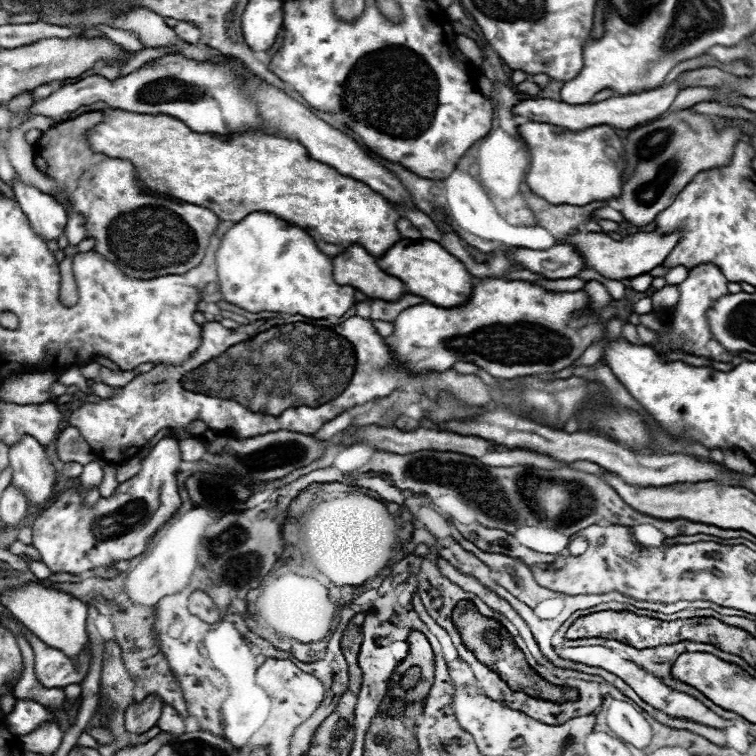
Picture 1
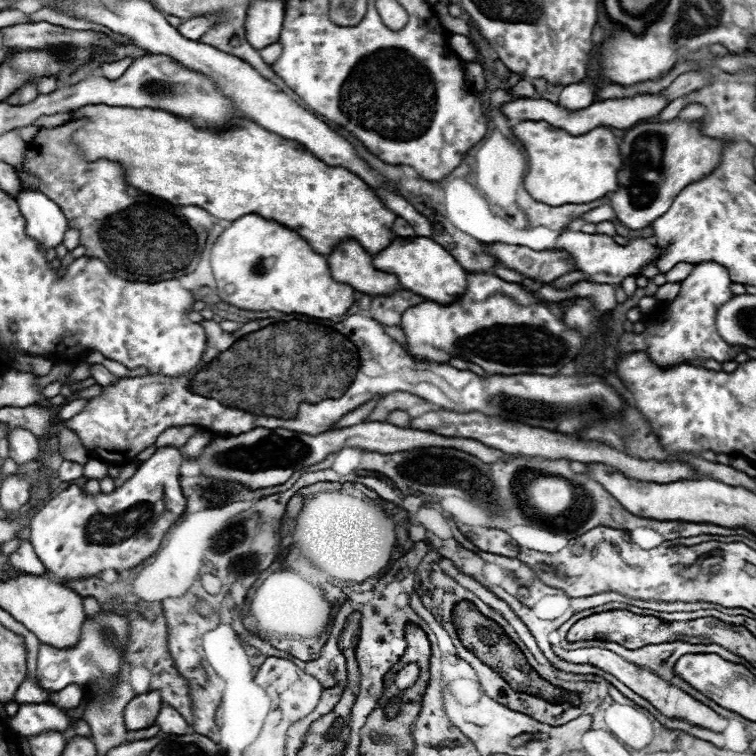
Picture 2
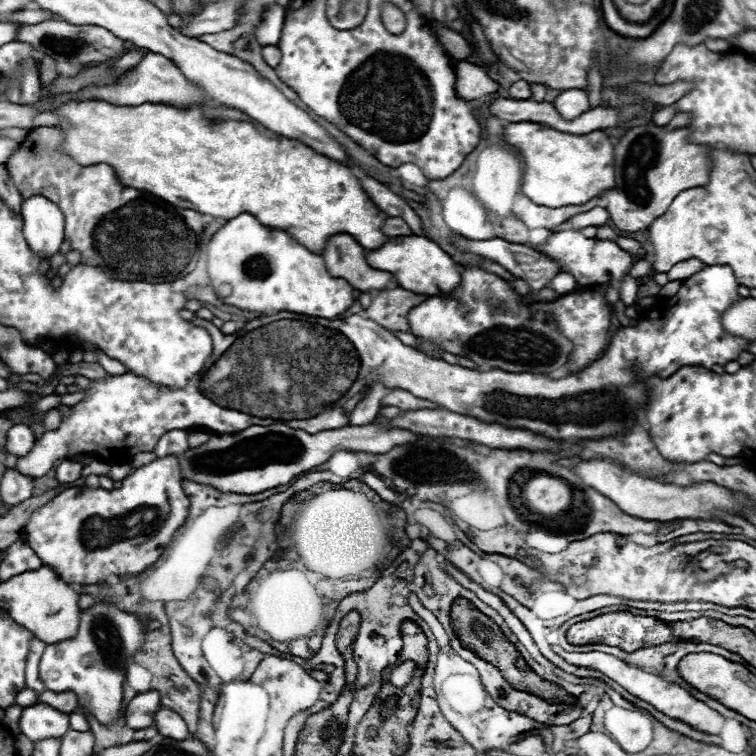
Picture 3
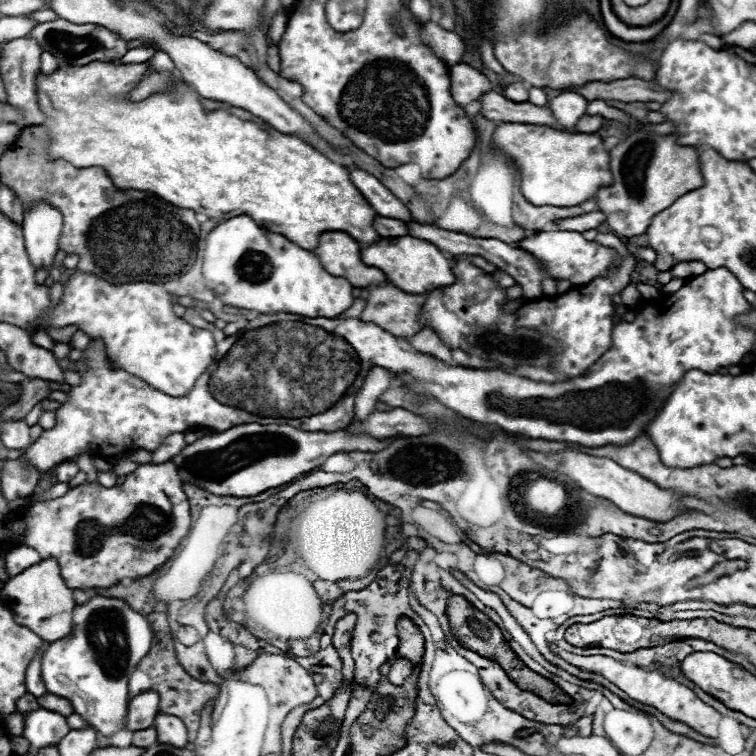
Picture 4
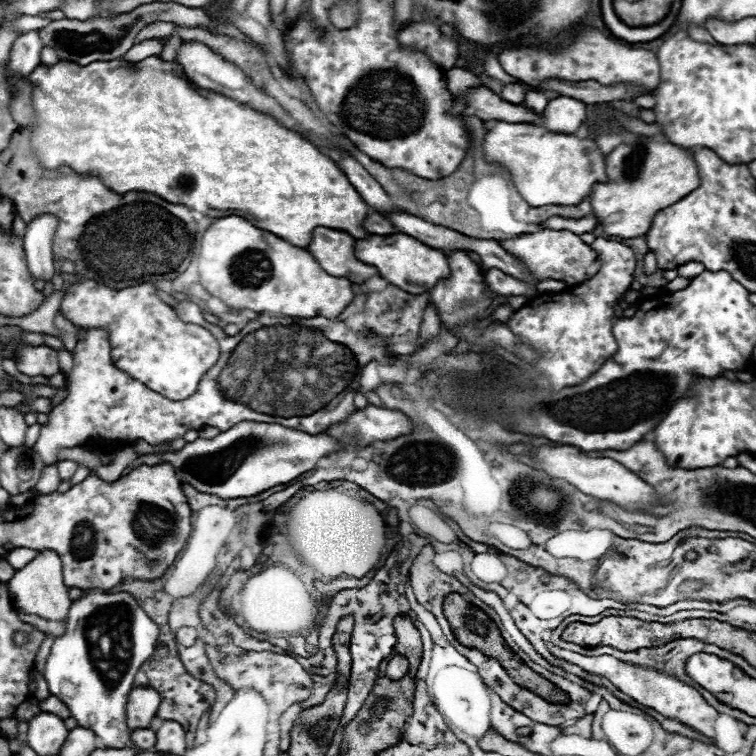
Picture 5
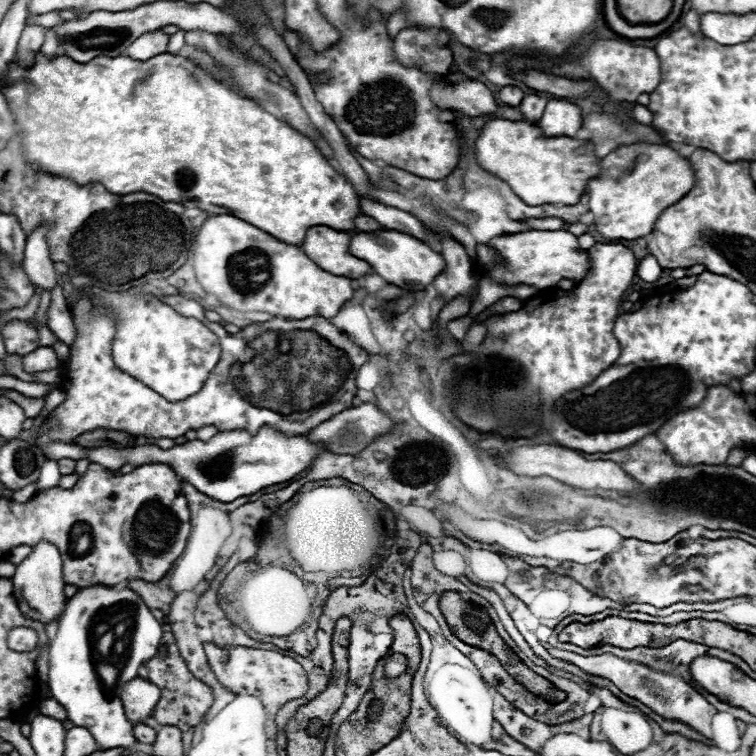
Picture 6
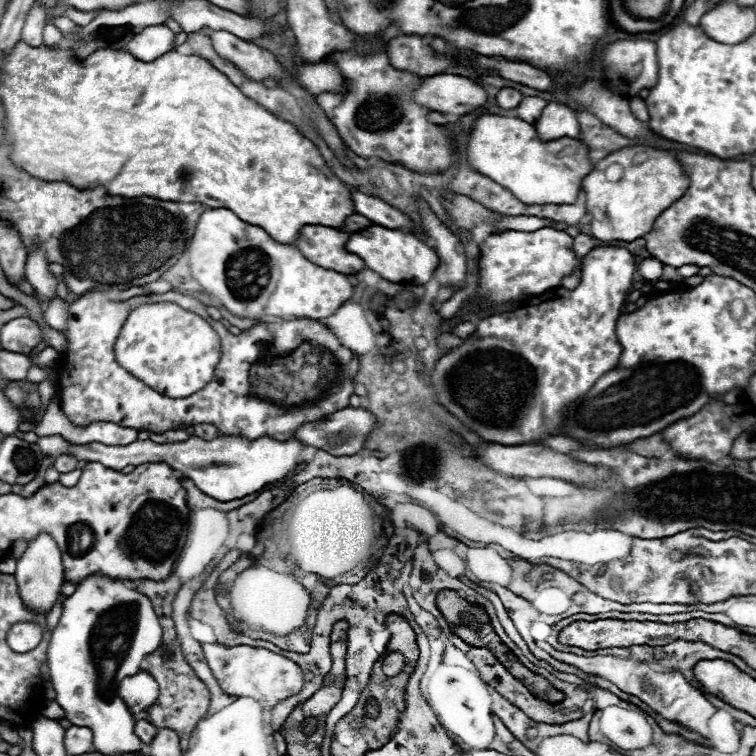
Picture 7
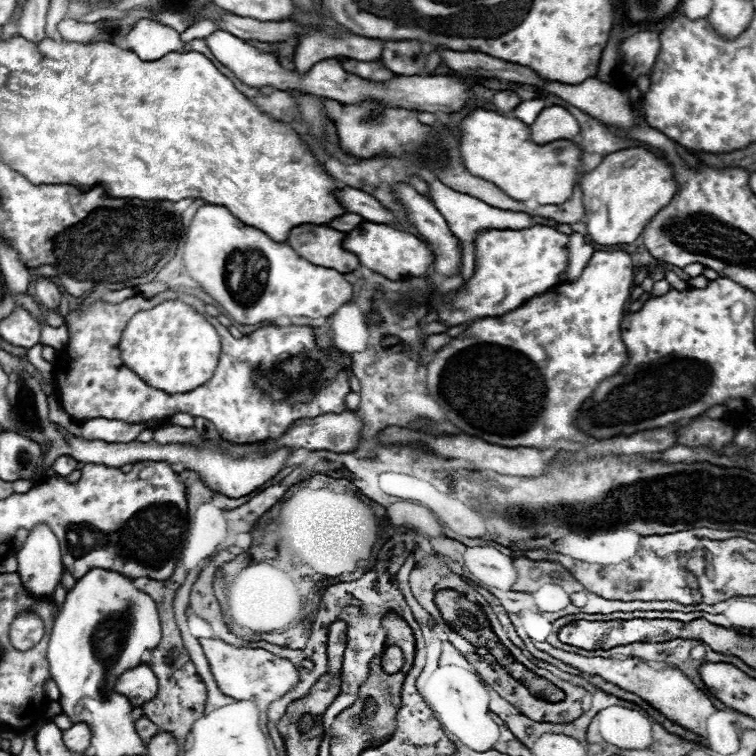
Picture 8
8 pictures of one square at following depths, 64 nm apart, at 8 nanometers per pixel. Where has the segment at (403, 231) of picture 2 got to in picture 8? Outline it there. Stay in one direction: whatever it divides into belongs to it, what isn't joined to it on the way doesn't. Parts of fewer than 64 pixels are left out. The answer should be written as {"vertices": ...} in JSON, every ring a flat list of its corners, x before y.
{"vertices":[[344,214,344,216,340,216,338,220,334,220,334,222,330,222,328,226,334,226,334,230,342,230,342,232,350,232,350,230,354,230,358,224,362,224,364,222,364,218,362,216,358,216,358,214]]}

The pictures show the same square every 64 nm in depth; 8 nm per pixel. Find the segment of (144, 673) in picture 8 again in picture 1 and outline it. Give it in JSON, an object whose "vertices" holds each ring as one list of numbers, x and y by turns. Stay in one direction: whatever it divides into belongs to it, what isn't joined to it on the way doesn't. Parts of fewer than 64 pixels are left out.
{"vertices":[[148,696,142,702,132,704,124,712,126,730,130,734,142,734,142,732,150,730,152,726,156,726,156,722,160,718,160,712,162,712,162,706,164,706,164,702,158,696]]}

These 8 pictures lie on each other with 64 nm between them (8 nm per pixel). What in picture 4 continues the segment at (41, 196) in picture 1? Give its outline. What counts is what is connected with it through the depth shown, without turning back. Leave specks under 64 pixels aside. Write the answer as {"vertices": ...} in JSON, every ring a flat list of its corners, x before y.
{"vertices":[[40,202,24,212,24,244,30,262,36,268,50,268,58,252,58,238,62,232,62,214,48,202]]}

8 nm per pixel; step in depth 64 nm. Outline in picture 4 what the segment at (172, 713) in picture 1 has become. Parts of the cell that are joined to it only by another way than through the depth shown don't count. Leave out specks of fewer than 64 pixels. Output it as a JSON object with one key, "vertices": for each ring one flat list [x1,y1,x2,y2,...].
{"vertices":[[158,712,156,720,154,720,154,728,158,732,158,740,164,742,164,744,172,744,172,746,178,746,178,748,188,744,186,726,178,716]]}

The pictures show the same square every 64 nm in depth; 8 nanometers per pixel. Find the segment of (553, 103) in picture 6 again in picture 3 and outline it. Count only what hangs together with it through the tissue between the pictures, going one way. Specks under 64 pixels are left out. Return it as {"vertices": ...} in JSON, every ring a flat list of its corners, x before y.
{"vertices":[[582,88,562,90,562,94,556,98,554,106,566,120,572,120,572,118,576,118,578,114,582,114,582,112,586,112,590,108,588,92,582,90]]}

